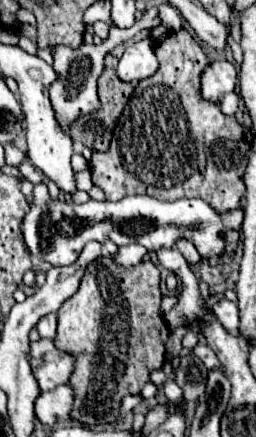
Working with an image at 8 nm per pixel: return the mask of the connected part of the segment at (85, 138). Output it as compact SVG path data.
M107 54L105 56L105 68L103 68L103 74L99 78L99 102L101 102L101 106L99 106L99 110L91 112L89 116L81 116L81 118L77 118L71 124L71 128L69 128L71 138L75 142L81 142L83 146L87 146L91 150L105 152L109 148L113 128L115 128L115 124L117 124L117 120L119 120L119 116L121 116L121 112L123 112L123 108L125 108L131 92L133 92L133 86L121 82L119 76L117 76L117 56Z

